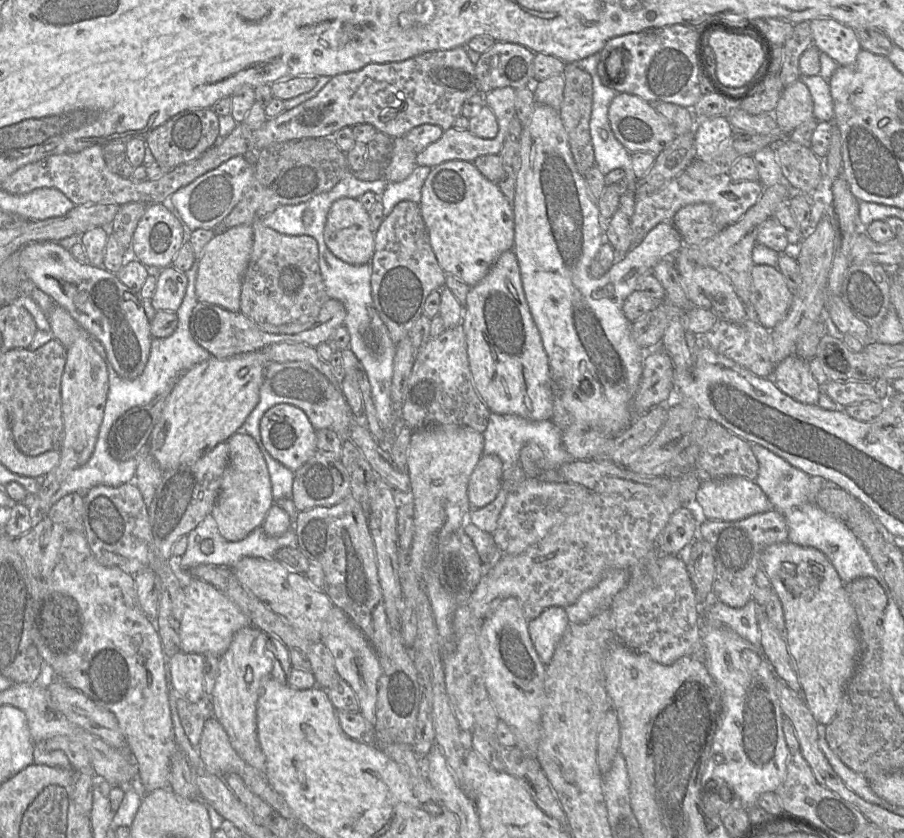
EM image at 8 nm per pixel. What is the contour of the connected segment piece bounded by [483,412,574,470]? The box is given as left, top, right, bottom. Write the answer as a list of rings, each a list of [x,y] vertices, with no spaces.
[[[491,413],[488,426],[483,433],[483,455],[497,455],[502,463],[503,470],[514,465],[520,465],[520,451],[528,443],[536,443],[540,446],[549,462],[550,470],[557,470],[561,465],[572,462],[574,459],[563,445],[563,429],[555,425],[551,420],[533,421],[513,414]]]

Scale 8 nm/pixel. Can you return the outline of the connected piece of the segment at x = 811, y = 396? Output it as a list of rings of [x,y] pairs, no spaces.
[[[790,355],[776,365],[772,378],[777,387],[794,400],[818,404],[822,386],[812,375],[808,361]]]

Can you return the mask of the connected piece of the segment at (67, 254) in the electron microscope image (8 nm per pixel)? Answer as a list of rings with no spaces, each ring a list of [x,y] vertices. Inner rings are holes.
[[[38,241],[19,250],[19,265],[23,277],[31,280],[39,289],[51,297],[55,304],[65,308],[84,332],[97,338],[104,346],[107,358],[115,372],[124,379],[135,379],[144,370],[148,361],[152,335],[139,293],[124,285],[115,273],[103,266],[93,266],[76,260],[71,252],[56,241]]]

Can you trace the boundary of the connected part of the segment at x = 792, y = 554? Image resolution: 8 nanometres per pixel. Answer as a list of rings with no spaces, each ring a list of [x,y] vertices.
[[[789,541],[767,547],[761,568],[782,603],[784,637],[799,677],[802,699],[816,722],[827,726],[837,714],[860,654],[857,615],[845,584],[820,550]]]

